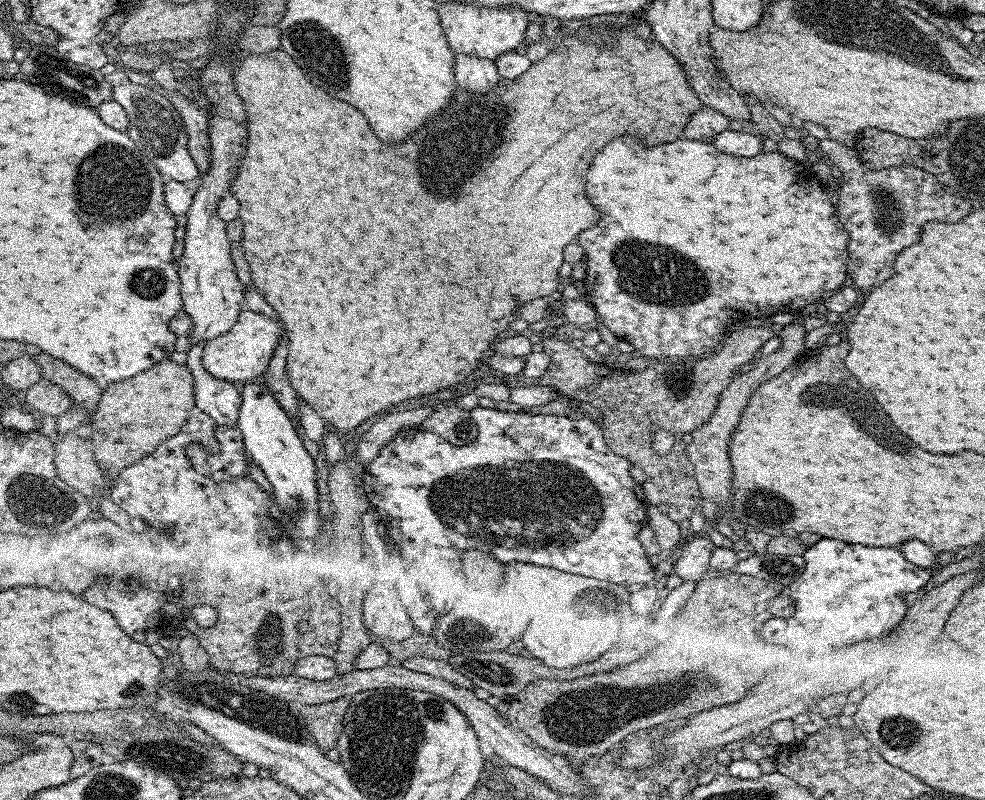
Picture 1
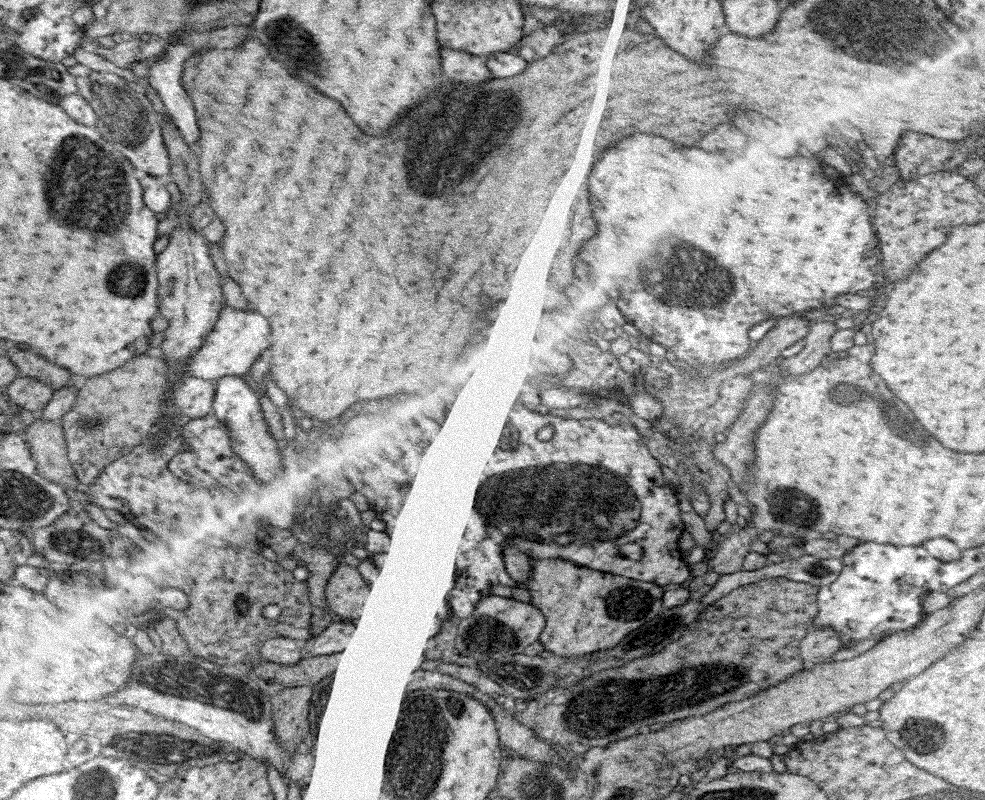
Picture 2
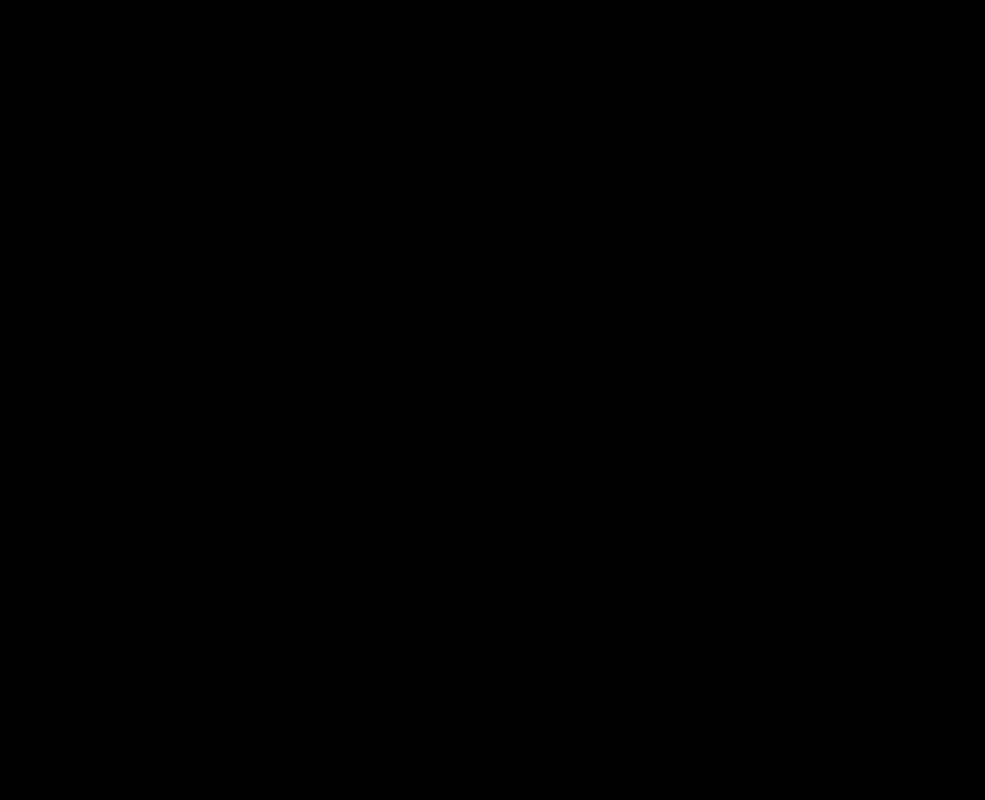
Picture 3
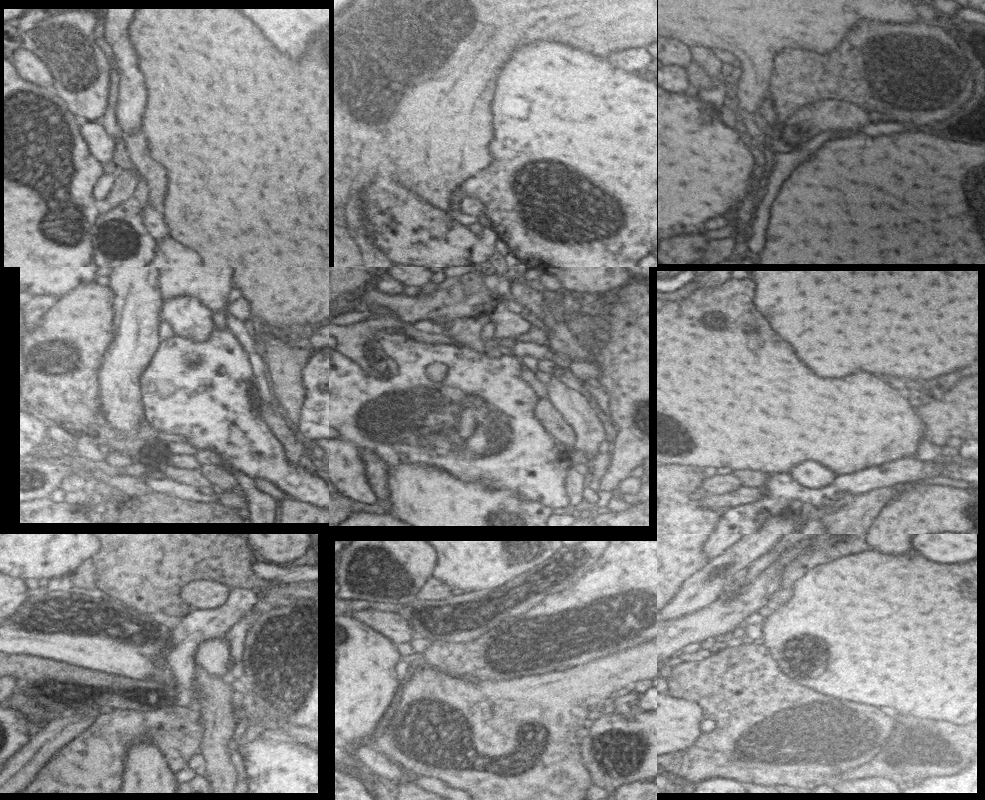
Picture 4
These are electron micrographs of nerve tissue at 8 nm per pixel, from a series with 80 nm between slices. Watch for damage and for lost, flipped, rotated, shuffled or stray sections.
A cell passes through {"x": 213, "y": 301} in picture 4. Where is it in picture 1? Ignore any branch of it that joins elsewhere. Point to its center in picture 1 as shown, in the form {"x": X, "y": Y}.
{"x": 246, "y": 352}

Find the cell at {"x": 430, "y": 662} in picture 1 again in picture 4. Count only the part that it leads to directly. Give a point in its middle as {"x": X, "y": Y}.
{"x": 391, "y": 624}

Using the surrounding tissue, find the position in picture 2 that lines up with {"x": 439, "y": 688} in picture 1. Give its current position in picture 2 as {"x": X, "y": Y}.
{"x": 463, "y": 691}

